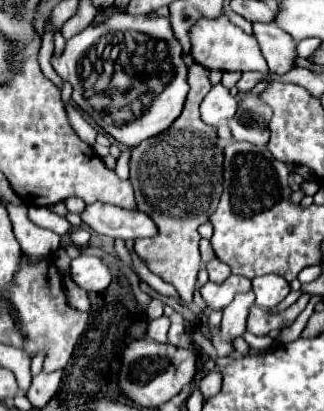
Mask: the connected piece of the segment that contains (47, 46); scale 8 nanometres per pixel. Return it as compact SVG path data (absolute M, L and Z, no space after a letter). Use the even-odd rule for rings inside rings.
M45 29L43 33L43 43L41 43L41 49L39 49L39 65L43 69L43 73L57 85L61 87L61 77L55 73L53 65L51 65L51 55L53 55L53 39L55 39L55 33L51 29Z

